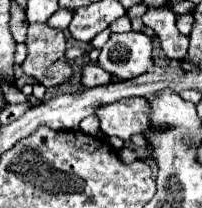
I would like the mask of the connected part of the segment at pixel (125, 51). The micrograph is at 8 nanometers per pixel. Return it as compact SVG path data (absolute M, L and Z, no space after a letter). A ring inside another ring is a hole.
M141 31L111 33L99 55L99 65L121 79L133 79L153 65L151 39Z

